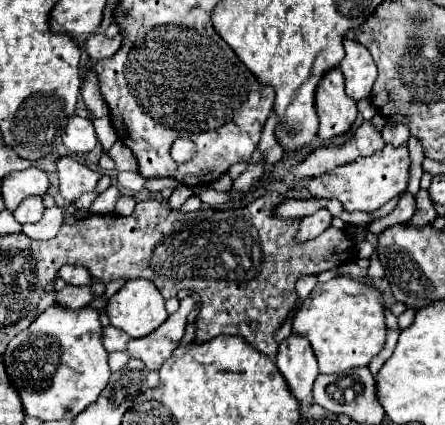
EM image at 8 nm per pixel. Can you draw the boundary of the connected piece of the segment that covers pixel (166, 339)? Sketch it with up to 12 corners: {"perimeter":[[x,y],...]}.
{"perimeter":[[183,297],[179,311],[149,333],[131,339],[127,355],[159,371],[179,345],[195,299]]}

